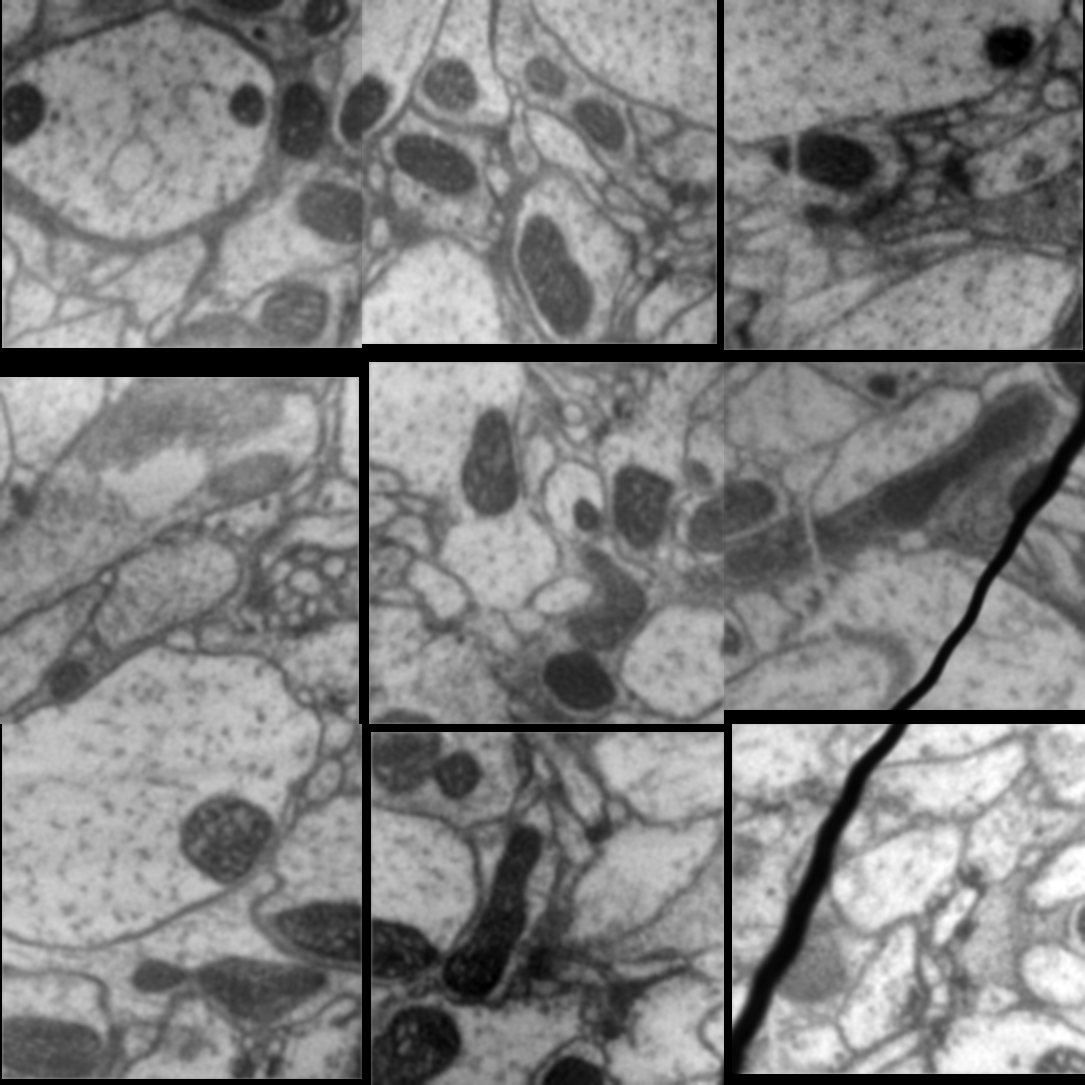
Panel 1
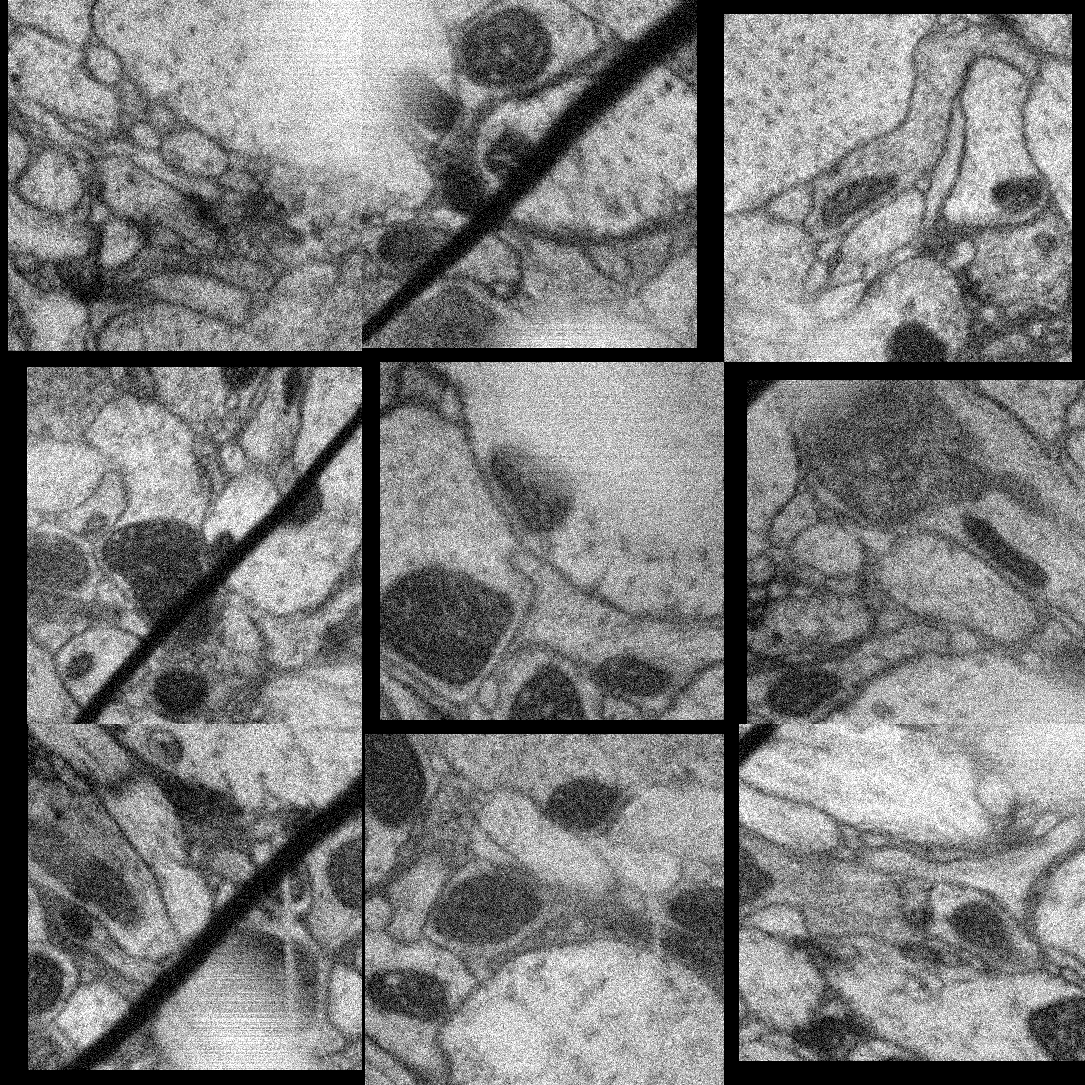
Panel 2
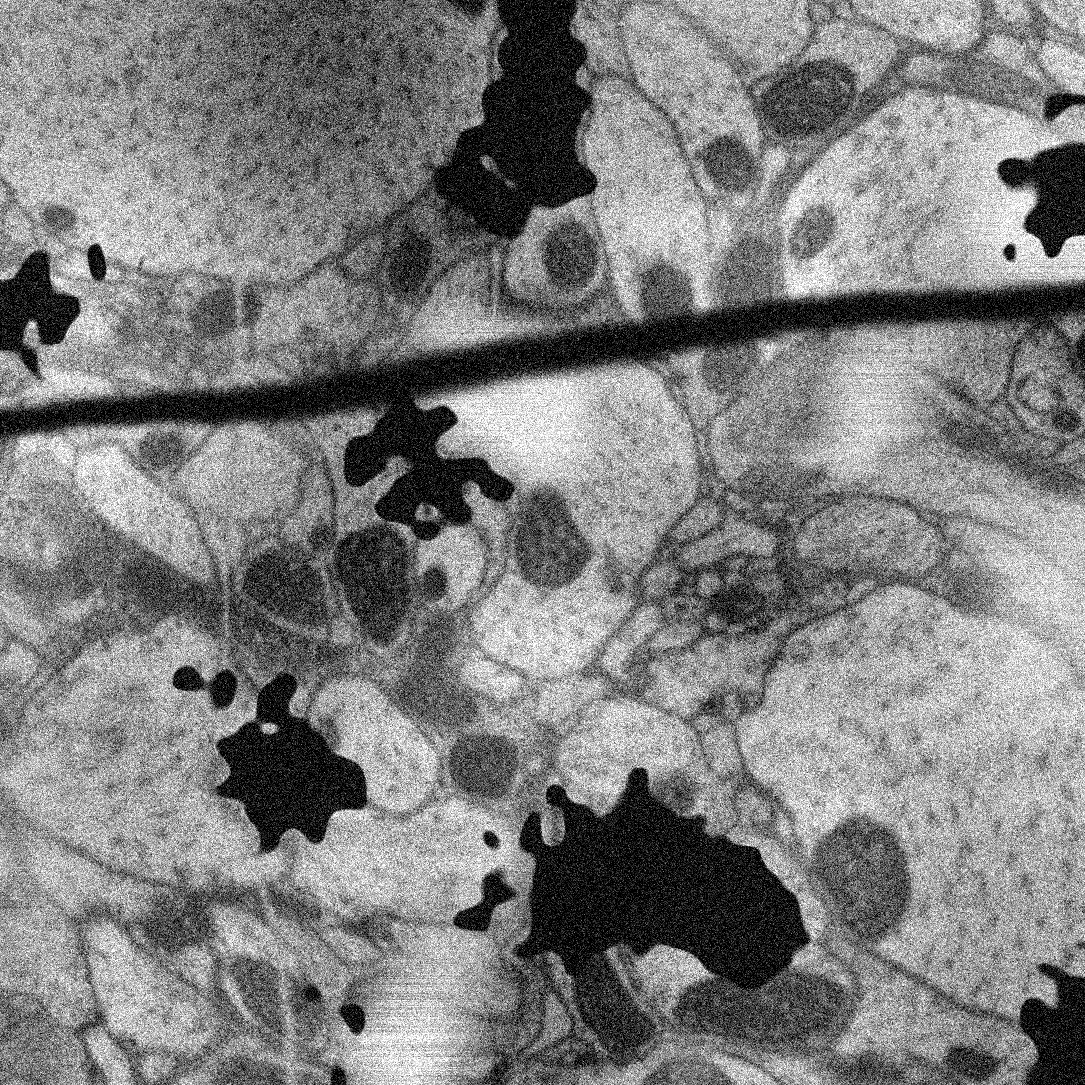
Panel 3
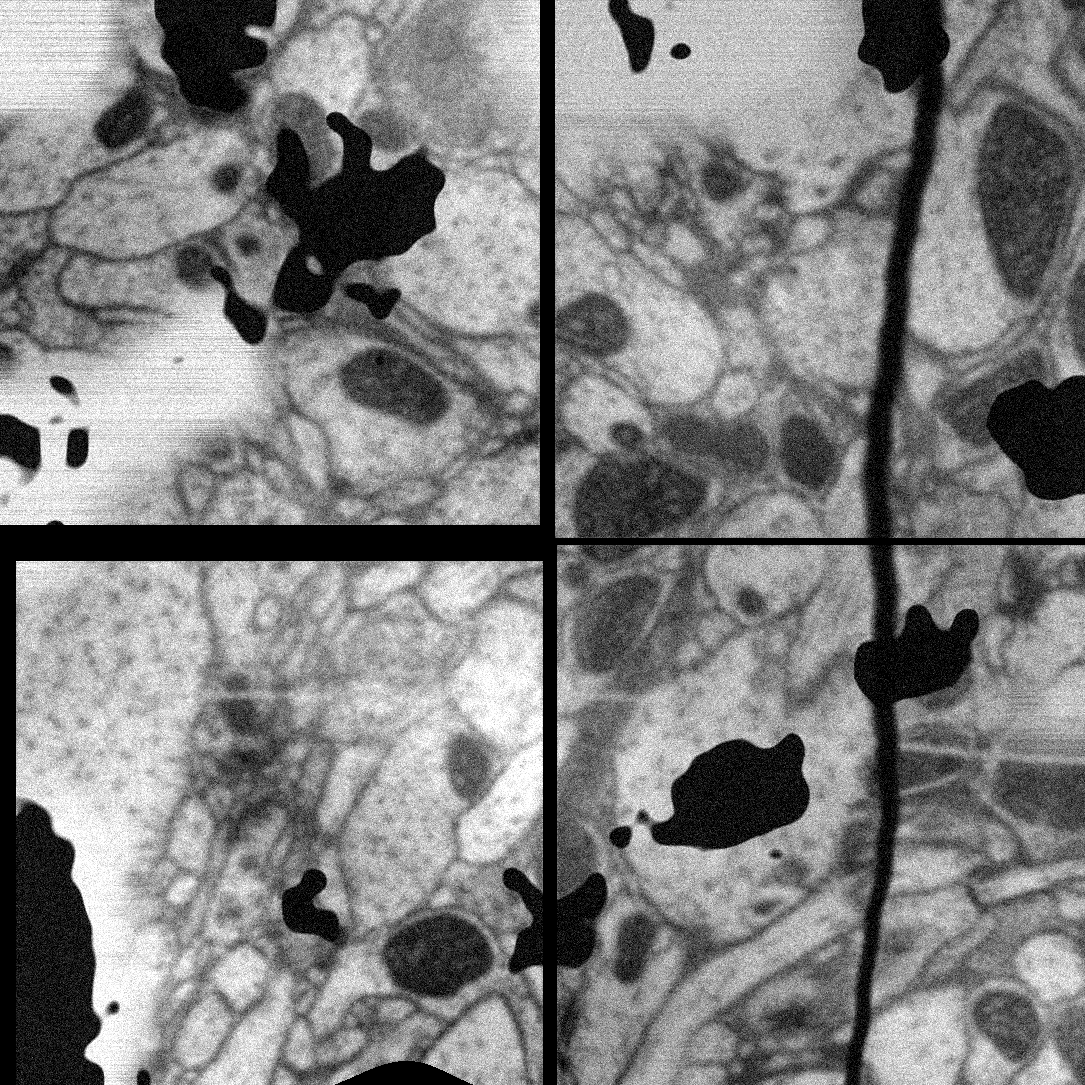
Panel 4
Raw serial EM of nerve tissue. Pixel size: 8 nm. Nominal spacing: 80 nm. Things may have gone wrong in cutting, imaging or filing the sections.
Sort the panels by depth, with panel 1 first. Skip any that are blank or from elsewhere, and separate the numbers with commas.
1, 3, 4, 2

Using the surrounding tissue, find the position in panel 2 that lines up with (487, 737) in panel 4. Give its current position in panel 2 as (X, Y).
(605, 823)

